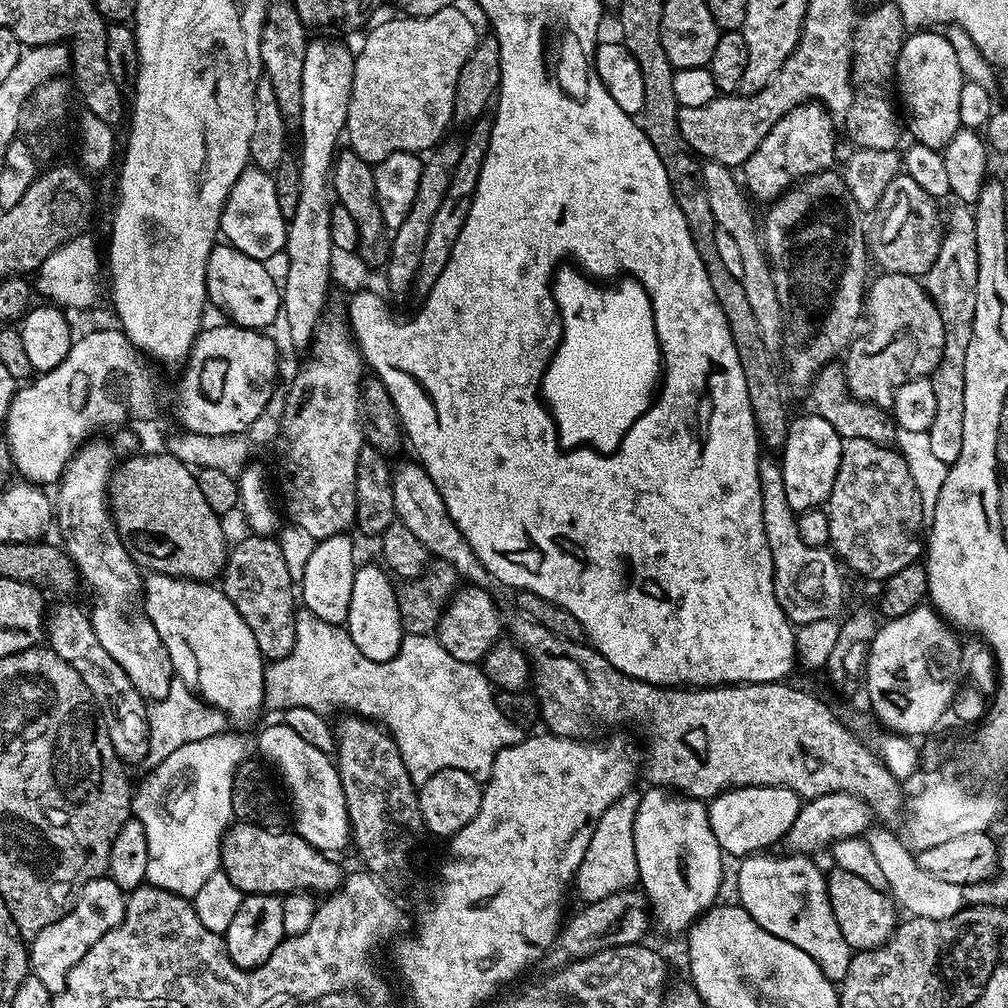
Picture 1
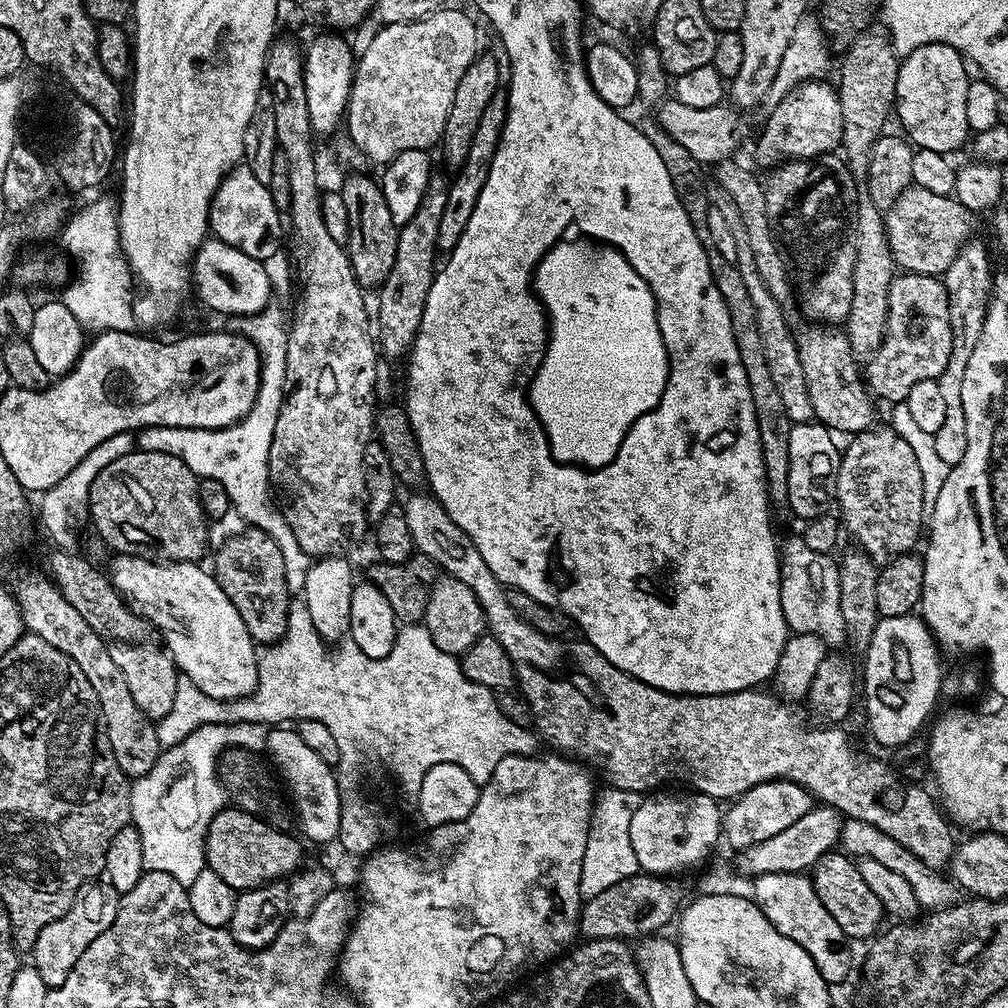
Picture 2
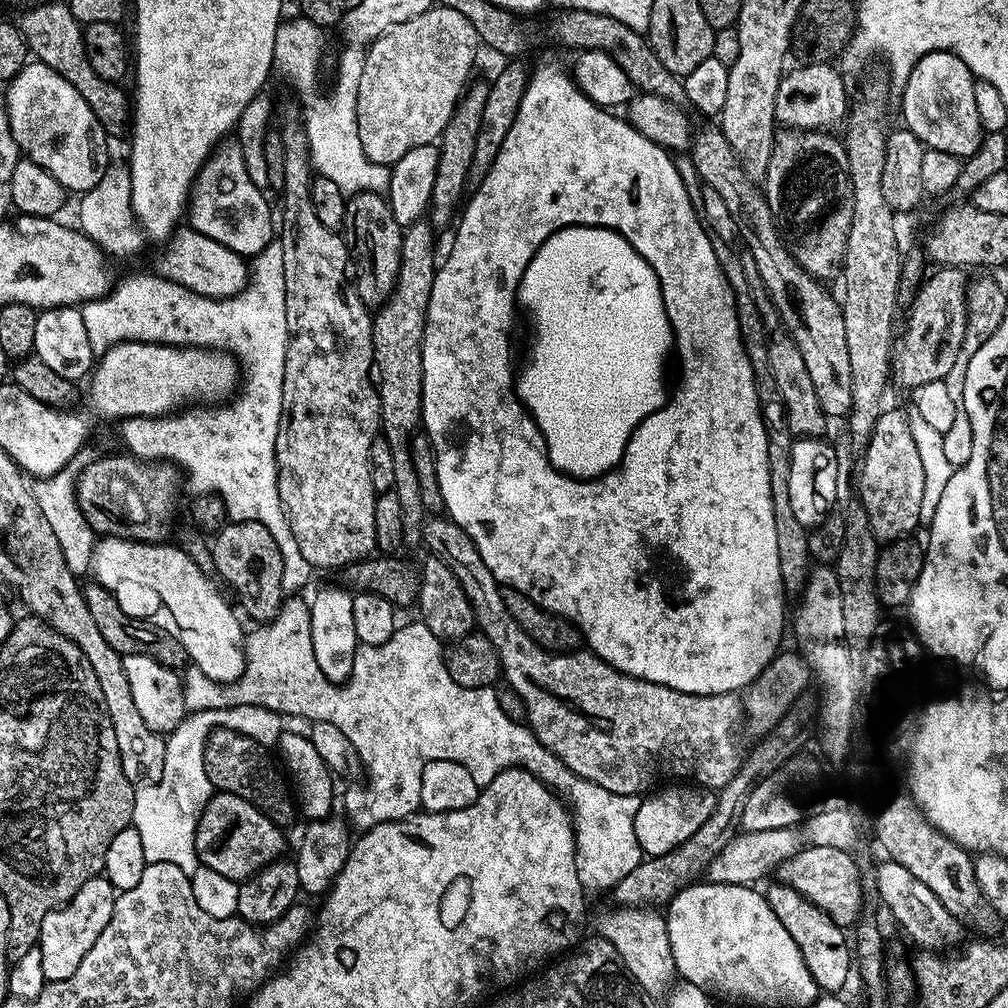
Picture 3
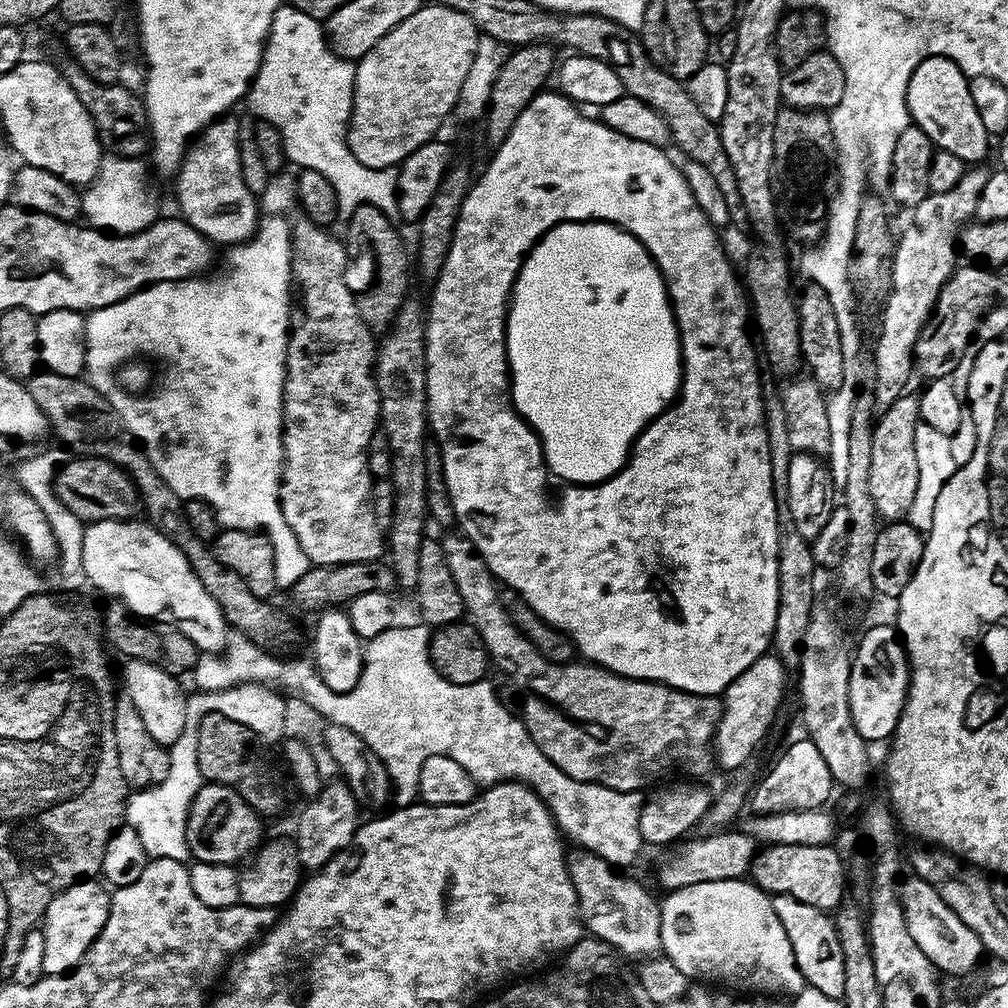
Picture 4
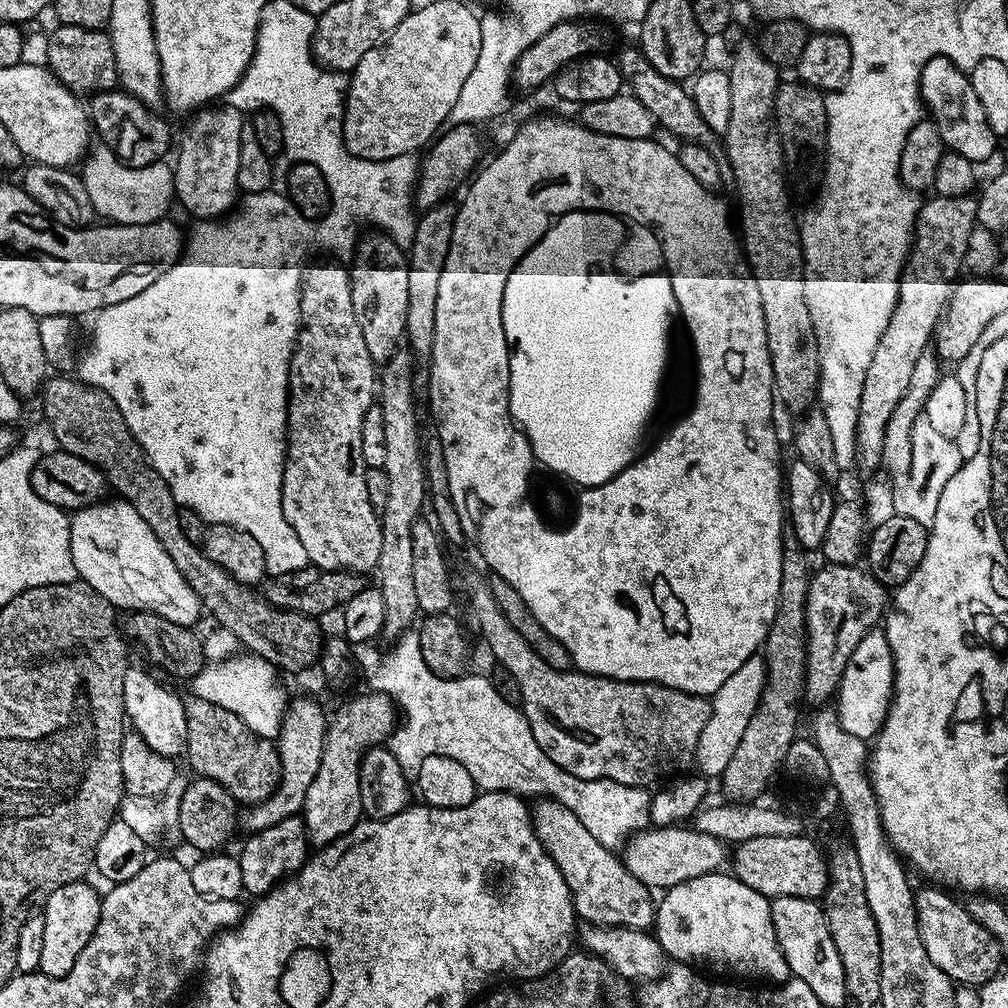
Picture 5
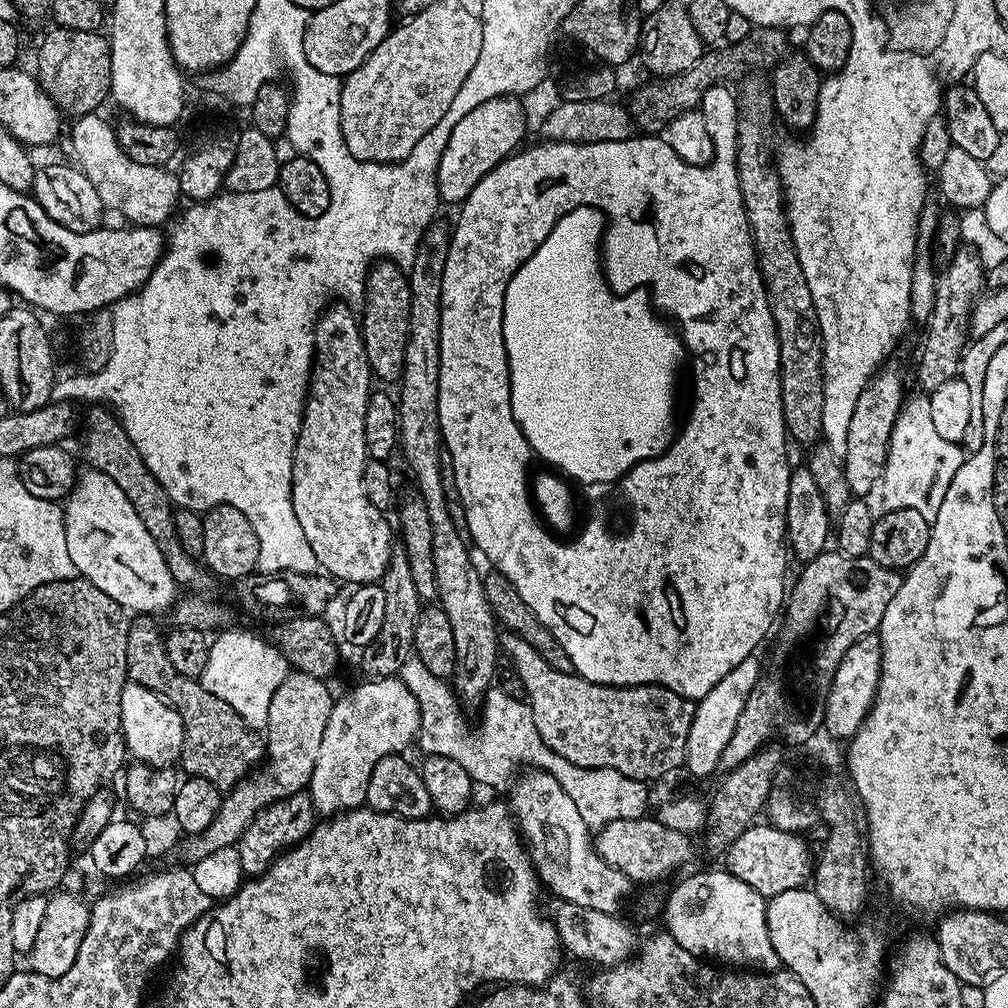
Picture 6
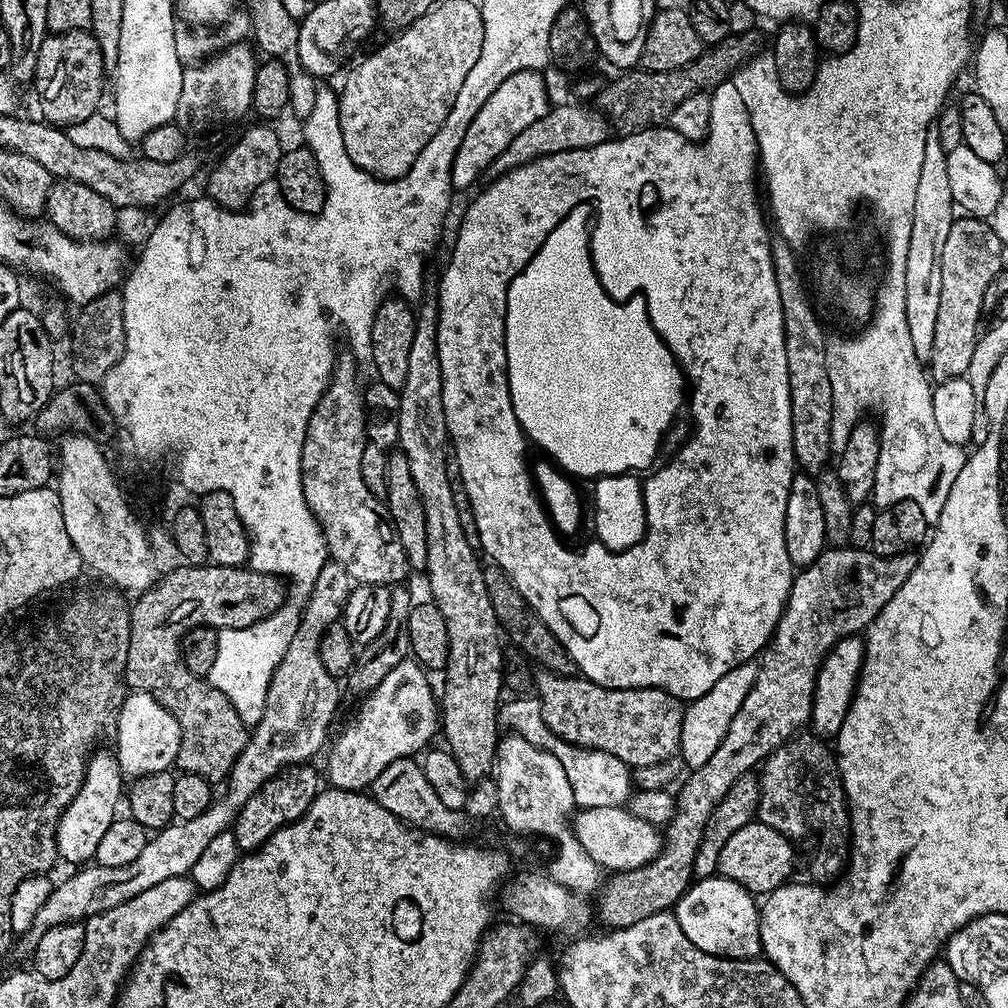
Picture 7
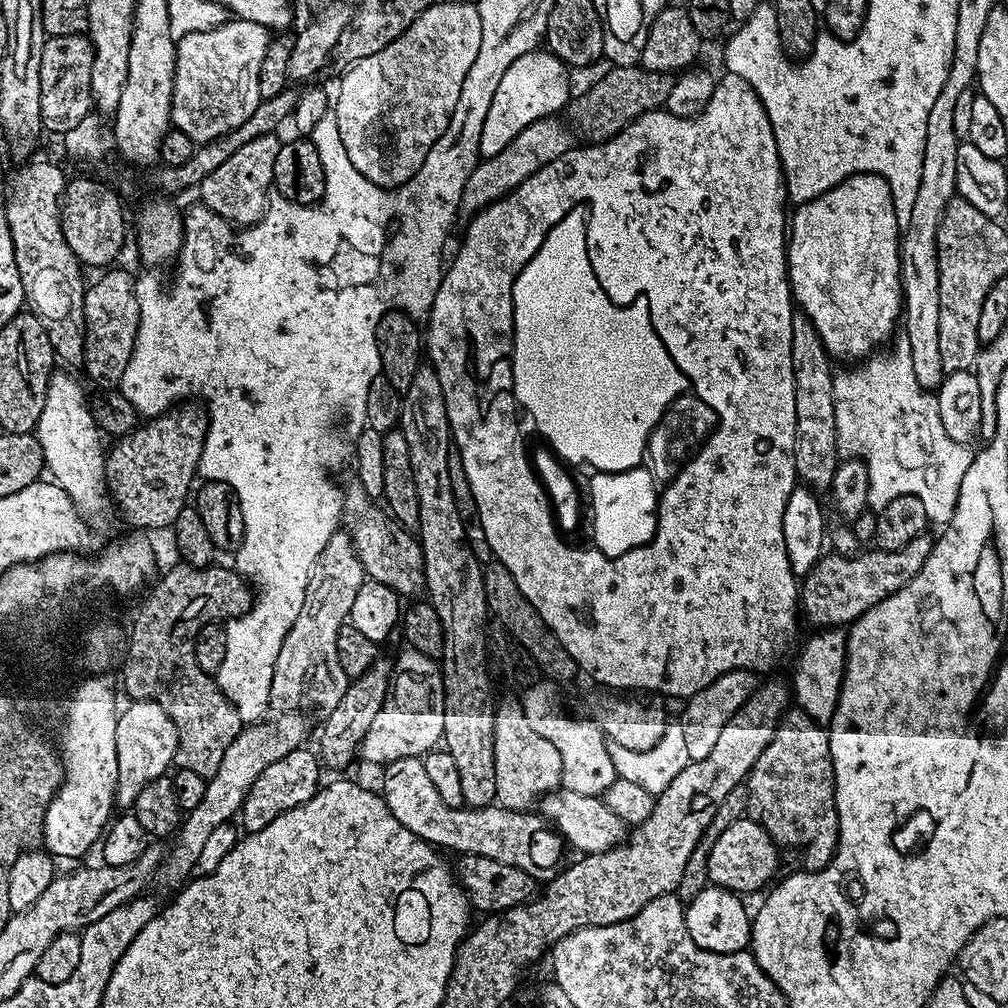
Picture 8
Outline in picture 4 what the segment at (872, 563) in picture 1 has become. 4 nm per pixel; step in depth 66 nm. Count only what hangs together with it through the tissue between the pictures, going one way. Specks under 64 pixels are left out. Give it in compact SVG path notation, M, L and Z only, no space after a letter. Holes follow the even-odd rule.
M911 394L898 397L891 406L879 413L878 419L875 421L870 465L870 494L876 503L877 512L888 522L903 521L908 515L911 503L914 502L919 478L918 454L915 453L915 428L919 422L921 422L920 402L915 395L911 396Z

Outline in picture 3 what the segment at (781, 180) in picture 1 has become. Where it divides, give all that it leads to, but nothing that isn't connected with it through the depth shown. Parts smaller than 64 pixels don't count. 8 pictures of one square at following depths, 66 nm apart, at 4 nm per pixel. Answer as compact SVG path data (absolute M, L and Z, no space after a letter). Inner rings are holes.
M804 62L801 68L785 71L778 86L776 99L776 123L784 128L798 128L805 132L835 129L835 124L843 125L849 113L850 94L844 89L844 80L840 72L828 62Z

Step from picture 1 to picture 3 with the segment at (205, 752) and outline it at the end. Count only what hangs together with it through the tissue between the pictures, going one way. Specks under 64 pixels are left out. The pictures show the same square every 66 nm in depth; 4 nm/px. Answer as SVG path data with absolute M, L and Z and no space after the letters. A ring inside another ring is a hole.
M239 704L233 708L211 708L205 712L193 712L185 715L179 726L167 733L166 766L162 766L162 778L158 778L156 784L141 784L136 788L131 827L136 828L142 837L143 854L146 855L148 863L170 862L171 865L178 866L189 876L199 868L200 863L196 852L198 818L208 799L214 795L214 789L204 765L204 747L208 741L208 735L217 726L246 734L250 738L254 738L257 744L265 746L279 745L280 736L286 730L285 721L279 712L271 712L270 709L261 708L258 704Z

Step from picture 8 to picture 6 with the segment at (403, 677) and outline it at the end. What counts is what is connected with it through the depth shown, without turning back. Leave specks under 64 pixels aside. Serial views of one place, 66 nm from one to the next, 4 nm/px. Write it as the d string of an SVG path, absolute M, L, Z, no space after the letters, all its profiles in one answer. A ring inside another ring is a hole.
M386 676L368 678L365 681L365 684L350 689L341 700L339 697L330 710L330 722L326 722L326 730L322 734L318 762L314 762L312 777L306 789L317 813L332 814L337 810L361 807L366 801L366 786L370 782L370 774L374 774L377 762L387 756L403 753L403 748L420 735L420 707L414 694L410 694L410 690L401 680L396 676Z

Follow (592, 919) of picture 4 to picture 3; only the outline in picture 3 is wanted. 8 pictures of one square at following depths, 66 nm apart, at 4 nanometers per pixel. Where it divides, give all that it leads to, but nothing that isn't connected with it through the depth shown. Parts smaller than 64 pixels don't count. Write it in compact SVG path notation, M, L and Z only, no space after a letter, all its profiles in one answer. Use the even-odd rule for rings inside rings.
M616 906L613 909L613 912L608 912L601 918L599 935L605 936L614 946L614 950L618 950L620 961L638 982L638 986L642 986L644 992L653 998L663 997L673 987L678 976L674 954L670 950L667 919L661 913L660 916L656 913L659 911L648 906L642 908Z

